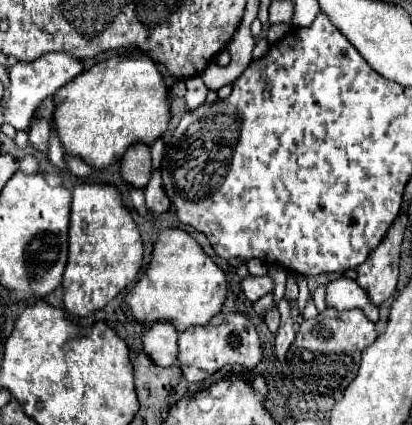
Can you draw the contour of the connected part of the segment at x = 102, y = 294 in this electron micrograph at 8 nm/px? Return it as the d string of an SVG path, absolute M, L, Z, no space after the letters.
M80 183L72 189L72 215L68 229L68 263L62 279L64 309L82 319L106 307L126 285L130 285L142 267L140 231L122 203L122 195L114 185Z

